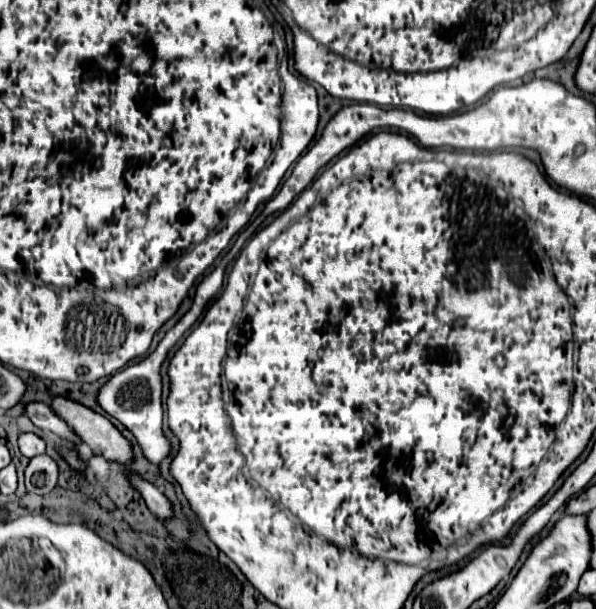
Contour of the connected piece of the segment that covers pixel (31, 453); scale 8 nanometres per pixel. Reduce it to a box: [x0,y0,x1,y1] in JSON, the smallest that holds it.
[18,434,46,458]

